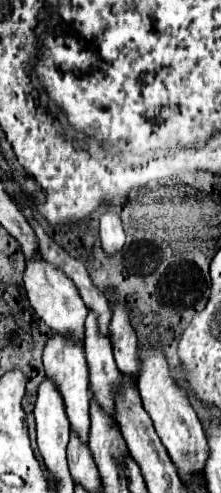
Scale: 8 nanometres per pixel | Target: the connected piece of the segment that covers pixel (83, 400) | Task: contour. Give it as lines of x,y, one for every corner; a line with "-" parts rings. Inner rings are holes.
54,334
54,338
46,344
44,348
44,372
48,380
54,380
62,392
64,408
66,408
66,418
70,422
70,430
78,434
78,438
88,444
88,434
90,434
90,390
88,390
88,364
82,352
82,346
70,342
68,338
62,338

